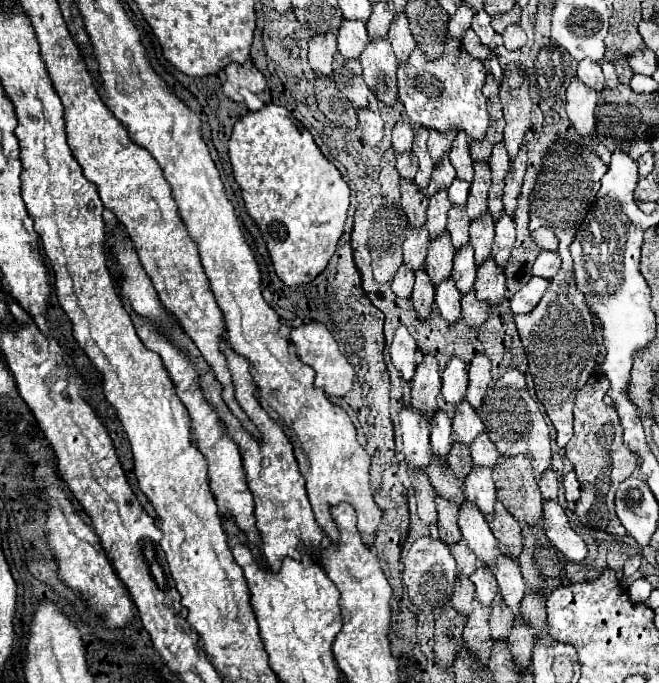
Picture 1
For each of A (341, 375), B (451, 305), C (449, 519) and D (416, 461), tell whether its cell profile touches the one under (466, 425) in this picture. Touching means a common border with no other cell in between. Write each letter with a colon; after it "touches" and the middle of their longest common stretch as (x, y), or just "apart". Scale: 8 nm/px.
A: apart
B: apart
C: apart
D: apart

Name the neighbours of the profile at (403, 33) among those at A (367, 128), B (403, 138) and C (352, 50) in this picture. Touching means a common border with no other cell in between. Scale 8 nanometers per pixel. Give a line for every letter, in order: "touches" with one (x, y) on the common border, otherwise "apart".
A: apart
B: apart
C: apart

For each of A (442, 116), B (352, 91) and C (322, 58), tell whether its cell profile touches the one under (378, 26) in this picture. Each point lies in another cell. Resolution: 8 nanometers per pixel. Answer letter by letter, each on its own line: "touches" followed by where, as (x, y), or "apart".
A: apart
B: apart
C: apart

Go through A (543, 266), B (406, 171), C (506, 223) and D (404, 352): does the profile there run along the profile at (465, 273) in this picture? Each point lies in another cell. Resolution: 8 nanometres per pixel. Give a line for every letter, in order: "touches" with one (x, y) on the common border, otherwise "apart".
A: apart
B: apart
C: apart
D: apart

